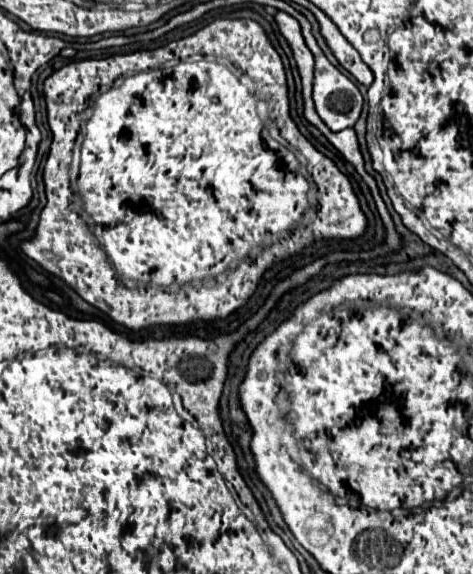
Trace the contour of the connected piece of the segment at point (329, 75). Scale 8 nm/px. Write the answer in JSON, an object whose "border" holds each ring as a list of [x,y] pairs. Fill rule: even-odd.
{"border":[[[297,16],[295,18],[301,28],[303,28],[303,36],[305,36],[305,42],[307,46],[311,48],[311,52],[315,54],[315,84],[313,84],[313,100],[315,100],[315,108],[317,108],[317,114],[321,116],[321,120],[333,130],[333,132],[339,132],[343,128],[351,128],[355,126],[355,122],[359,120],[361,116],[361,106],[363,106],[363,96],[359,92],[359,88],[345,76],[341,74],[329,60],[327,56],[323,54],[323,50],[319,48],[313,32],[311,32],[311,24],[305,16]]]}

